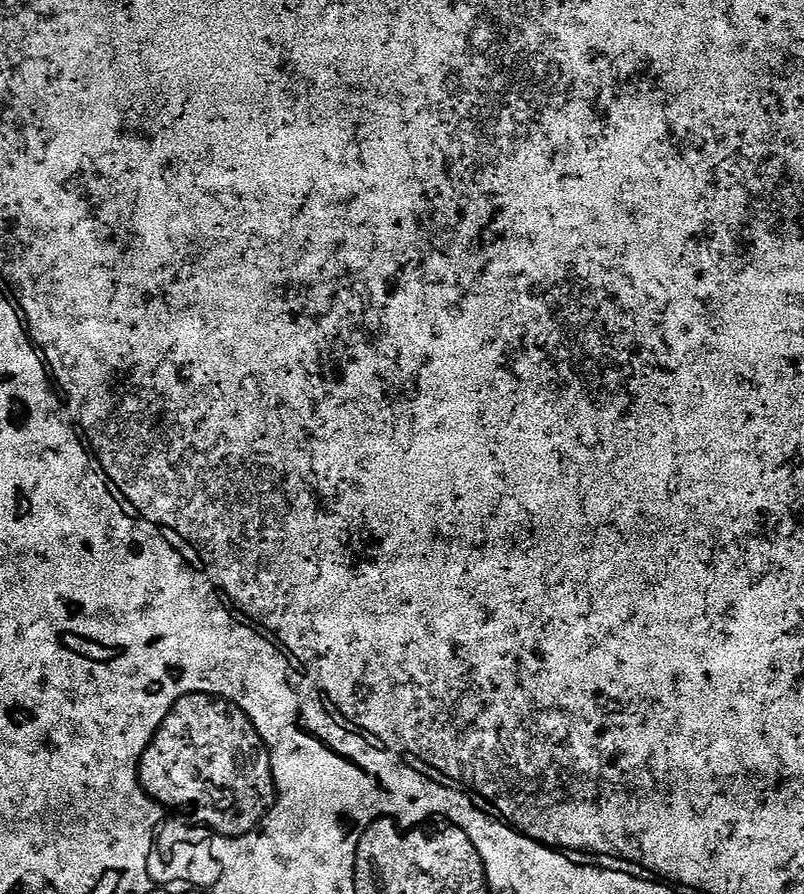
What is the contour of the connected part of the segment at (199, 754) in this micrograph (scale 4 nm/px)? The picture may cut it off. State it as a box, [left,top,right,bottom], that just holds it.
[140,692,276,836]

